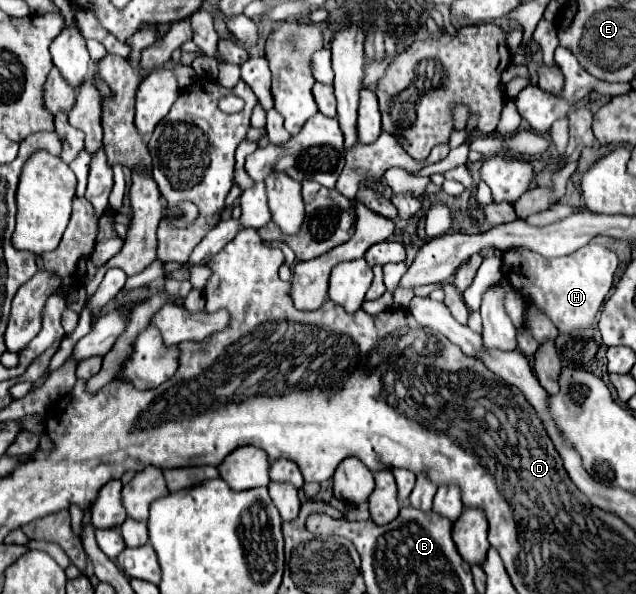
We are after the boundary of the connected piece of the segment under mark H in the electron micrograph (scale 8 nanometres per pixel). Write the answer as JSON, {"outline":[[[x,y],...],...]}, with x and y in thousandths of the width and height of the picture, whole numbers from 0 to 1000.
{"outline":[[[926,409],[898,429],[857,436],[835,419],[813,416],[791,429],[791,463],[800,476],[832,507],[847,513],[879,557],[907,564],[914,554],[929,551],[951,497],[964,480],[970,453],[970,429],[939,409]]]}

